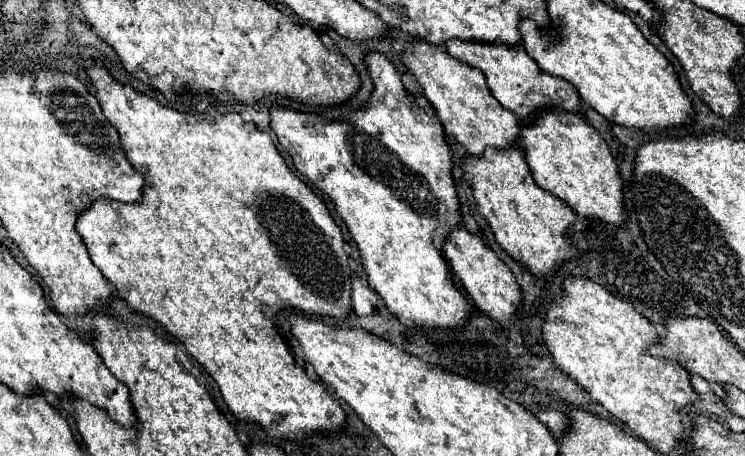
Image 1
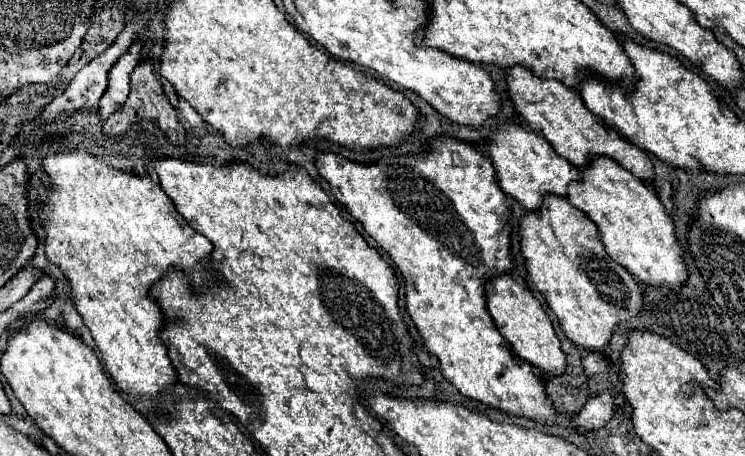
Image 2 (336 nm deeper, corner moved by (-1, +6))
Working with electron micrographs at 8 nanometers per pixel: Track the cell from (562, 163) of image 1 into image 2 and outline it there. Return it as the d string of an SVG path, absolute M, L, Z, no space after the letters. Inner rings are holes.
M592 157L590 165L582 169L582 181L574 181L568 185L568 203L584 211L596 223L600 231L600 239L606 247L606 253L614 261L618 261L618 265L622 265L628 273L632 273L636 279L658 289L678 287L686 283L688 271L684 263L684 251L676 239L674 221L668 217L656 191L648 189L640 179L636 179L630 171L620 167L616 161L610 161L610 157Z

